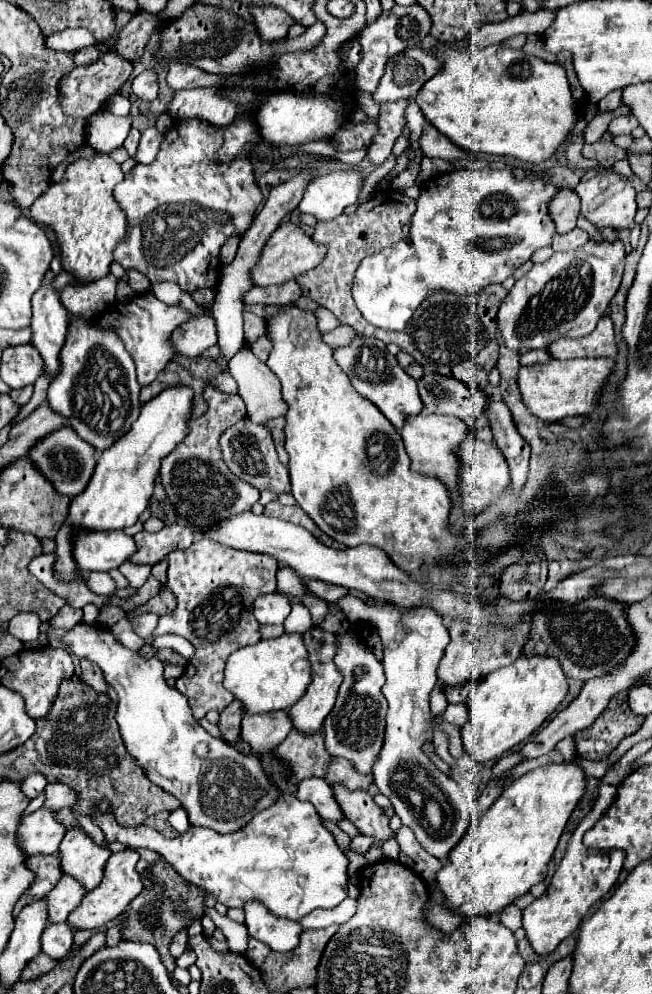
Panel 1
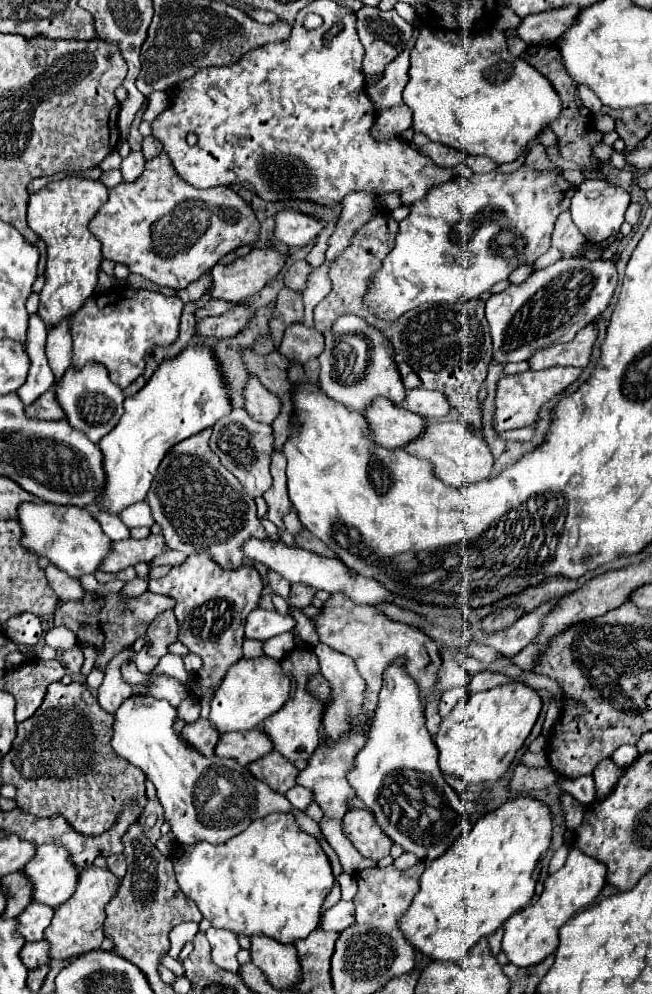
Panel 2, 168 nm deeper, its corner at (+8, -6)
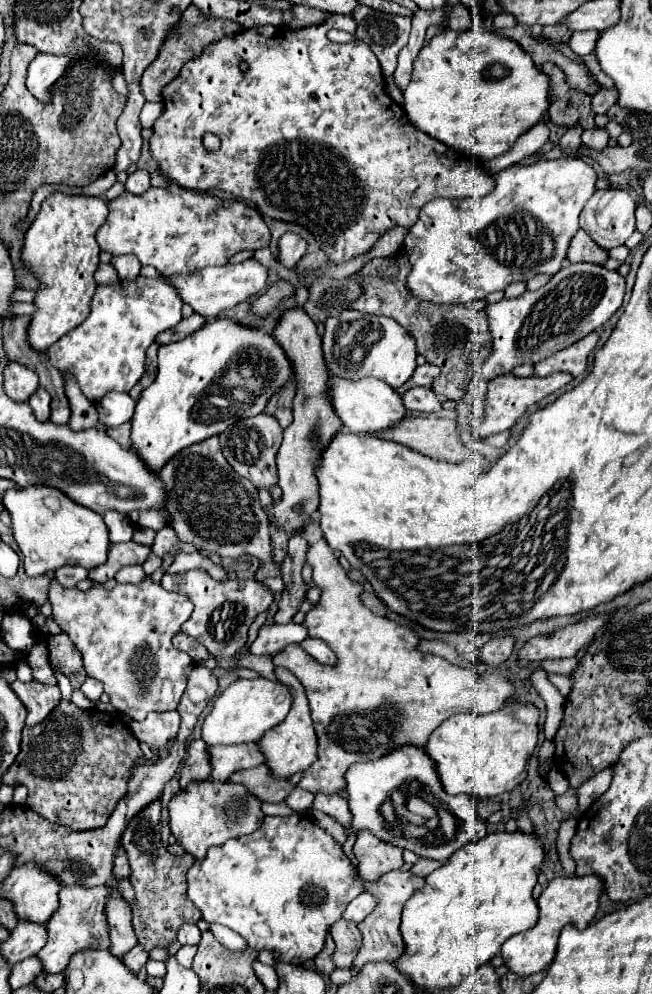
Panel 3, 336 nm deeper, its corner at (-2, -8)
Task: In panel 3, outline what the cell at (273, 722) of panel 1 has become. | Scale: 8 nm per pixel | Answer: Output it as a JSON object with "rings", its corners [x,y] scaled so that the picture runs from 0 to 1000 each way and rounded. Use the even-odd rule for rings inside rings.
{"rings":[[[331,749],[319,752],[325,786],[347,786],[359,776],[387,774],[402,770],[402,762],[393,749]]]}

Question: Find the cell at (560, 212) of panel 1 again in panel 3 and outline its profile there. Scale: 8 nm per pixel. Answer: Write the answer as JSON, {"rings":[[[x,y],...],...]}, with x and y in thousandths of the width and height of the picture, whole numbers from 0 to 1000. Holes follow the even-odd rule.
{"rings":[[[893,230],[883,234],[883,238],[877,240],[877,246],[871,251],[871,263],[874,265],[914,265],[914,267],[926,267],[933,261],[933,253],[920,251],[905,238],[902,234],[896,234]]]}

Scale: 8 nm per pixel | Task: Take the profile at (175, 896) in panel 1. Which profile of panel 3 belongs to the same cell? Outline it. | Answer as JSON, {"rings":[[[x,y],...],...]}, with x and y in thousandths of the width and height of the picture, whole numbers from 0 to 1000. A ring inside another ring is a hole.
{"rings":[[[245,804],[227,808],[209,822],[199,824],[190,840],[187,840],[187,850],[196,858],[199,872],[202,872],[202,882],[199,888],[206,890],[209,896],[209,908],[199,908],[206,925],[206,937],[212,943],[212,949],[230,957],[236,953],[255,953],[258,947],[270,945],[270,937],[282,929],[301,929],[307,925],[307,916],[301,910],[288,904],[285,900],[285,878],[298,870],[298,864],[288,860],[267,862],[261,860],[248,848],[245,848]]]}

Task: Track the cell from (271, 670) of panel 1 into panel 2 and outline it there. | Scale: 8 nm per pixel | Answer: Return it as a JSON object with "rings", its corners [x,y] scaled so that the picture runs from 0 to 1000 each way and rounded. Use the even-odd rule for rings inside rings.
{"rings":[[[402,659],[393,663],[368,663],[359,667],[331,693],[322,713],[322,725],[337,737],[350,735],[377,735],[396,731],[408,721],[420,719],[445,701],[445,681],[433,675],[426,663]]]}

